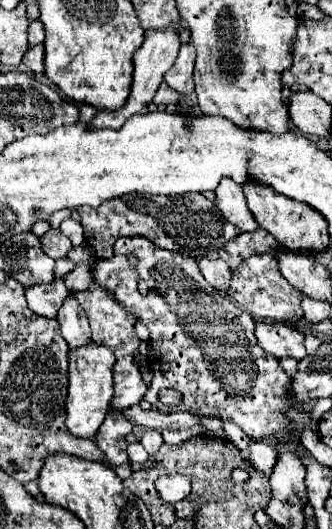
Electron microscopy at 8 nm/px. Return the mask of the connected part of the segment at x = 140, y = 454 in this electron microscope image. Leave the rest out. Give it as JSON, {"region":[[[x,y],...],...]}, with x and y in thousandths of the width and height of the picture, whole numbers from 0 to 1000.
{"region":[[[389,837],[383,841],[383,860],[389,860],[389,871],[395,875],[437,875],[449,868],[443,853],[431,849],[425,837]]]}

